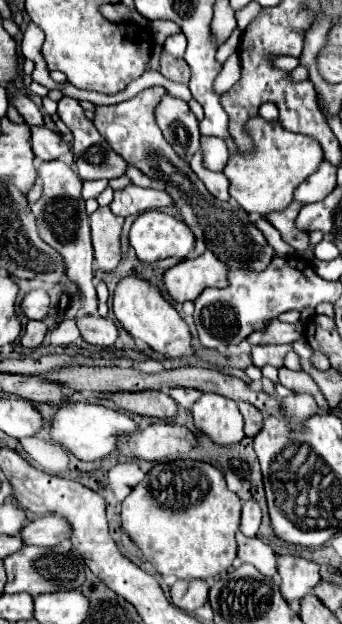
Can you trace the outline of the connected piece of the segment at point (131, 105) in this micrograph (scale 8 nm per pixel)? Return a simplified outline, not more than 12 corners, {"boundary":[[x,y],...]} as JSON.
{"boundary":[[152,86],[94,124],[116,154],[158,178],[194,236],[230,270],[262,272],[264,234],[218,200],[152,114]]}

